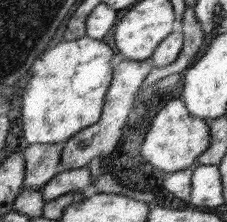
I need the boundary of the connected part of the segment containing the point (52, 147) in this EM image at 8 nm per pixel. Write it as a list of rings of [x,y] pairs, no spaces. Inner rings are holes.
[[[29,144],[23,151],[24,188],[41,191],[58,174],[61,152],[56,144]]]

